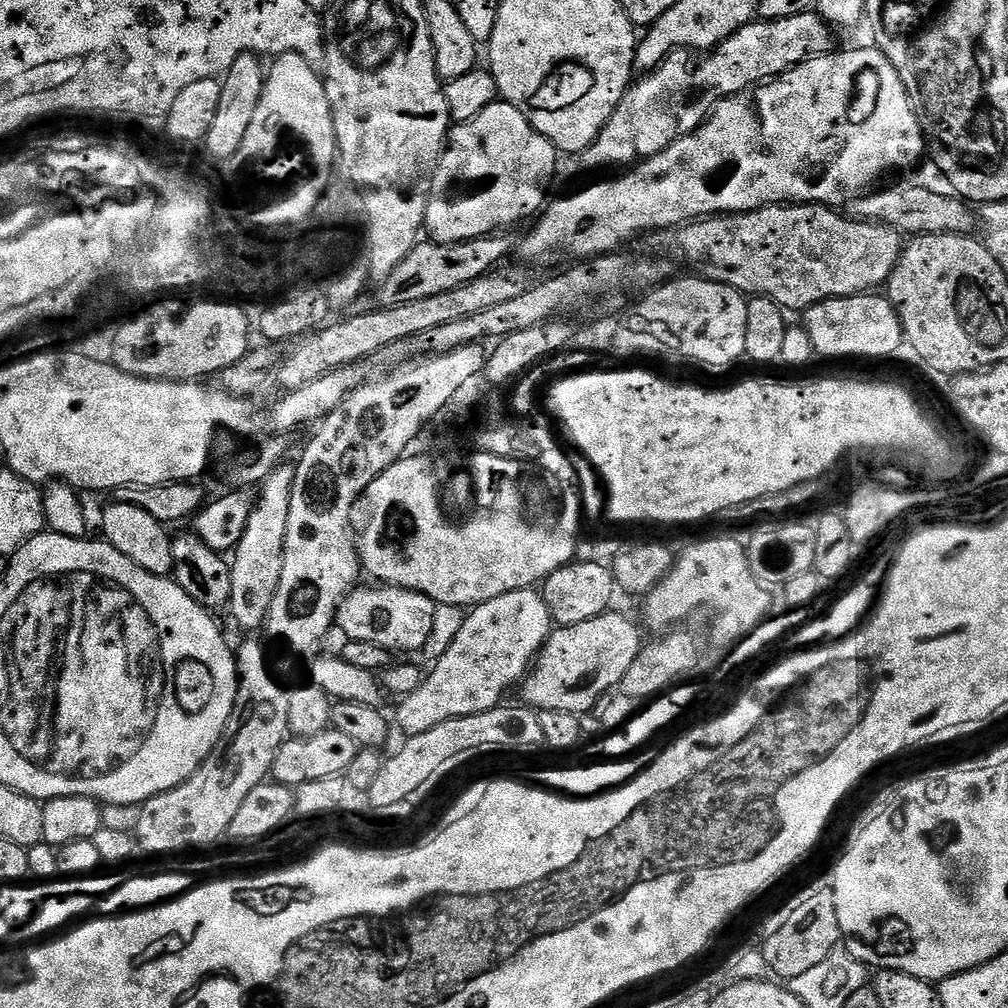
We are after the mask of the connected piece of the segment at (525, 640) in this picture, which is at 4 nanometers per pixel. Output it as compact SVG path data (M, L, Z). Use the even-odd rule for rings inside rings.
M523 588L502 594L498 598L490 598L490 602L475 605L465 615L462 628L454 637L449 650L431 665L432 673L425 675L423 683L414 694L403 697L396 708L396 720L404 731L405 737L426 734L426 730L434 730L442 722L450 722L454 718L466 718L470 714L482 714L486 710L494 710L505 703L504 695L515 689L528 675L540 649L548 641L554 627L552 612L546 606L543 595L532 588Z

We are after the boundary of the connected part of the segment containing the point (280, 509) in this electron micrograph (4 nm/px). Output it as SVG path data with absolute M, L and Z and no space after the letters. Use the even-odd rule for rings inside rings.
M285 462L270 473L264 479L258 495L254 500L254 507L250 518L246 522L246 530L234 549L234 555L231 557L232 565L232 598L229 604L230 613L236 619L236 624L240 628L245 628L248 634L255 630L263 629L266 618L270 614L270 606L274 606L274 598L278 594L278 586L282 578L282 562L284 561L284 547L286 546L286 522L290 518L290 494L294 486L296 477L295 463Z

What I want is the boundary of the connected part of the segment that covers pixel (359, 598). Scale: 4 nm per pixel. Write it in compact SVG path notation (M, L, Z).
M357 586L349 592L346 599L340 601L336 610L337 629L345 632L348 640L358 642L374 642L374 646L382 646L389 654L396 652L423 653L434 627L434 616L437 605L426 594L390 588L387 586Z

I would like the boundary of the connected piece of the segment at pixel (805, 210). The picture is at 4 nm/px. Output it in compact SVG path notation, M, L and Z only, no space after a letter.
M772 204L768 208L759 208L753 212L733 212L722 216L709 216L699 222L693 222L683 225L675 231L665 230L655 237L656 244L664 252L676 251L686 263L689 264L693 273L699 274L703 279L713 280L719 284L725 284L731 288L737 288L740 292L753 296L769 296L769 298L781 308L791 310L791 308L800 308L807 310L813 304L821 304L824 300L830 300L838 296L859 296L861 294L871 293L879 286L887 285L892 277L892 271L898 261L902 251L901 233L895 232L890 226L885 224L871 224L869 220L853 220L839 216L839 211L822 204L794 204L785 206L782 204Z

